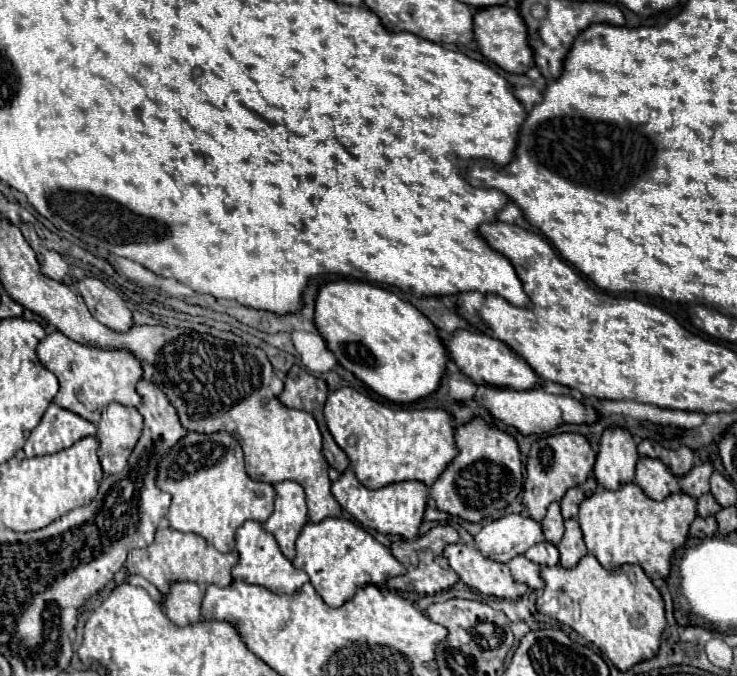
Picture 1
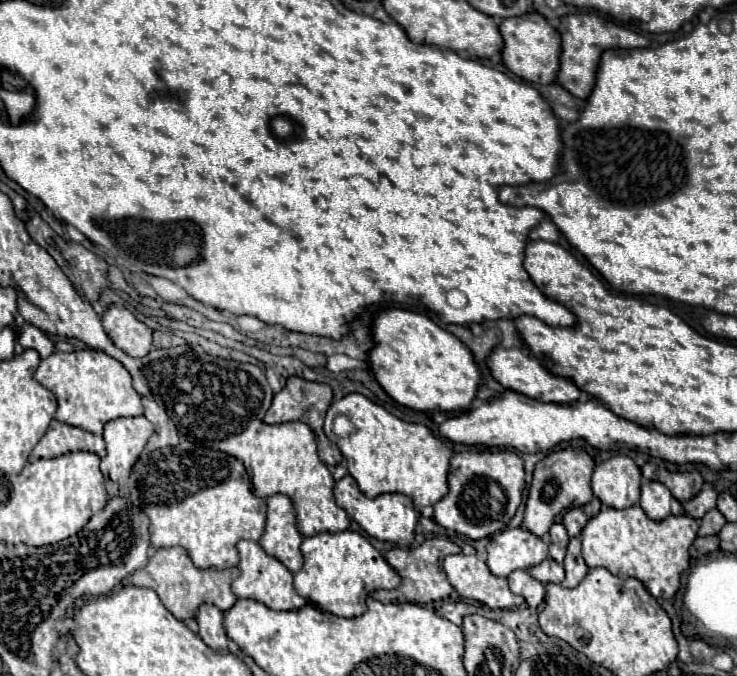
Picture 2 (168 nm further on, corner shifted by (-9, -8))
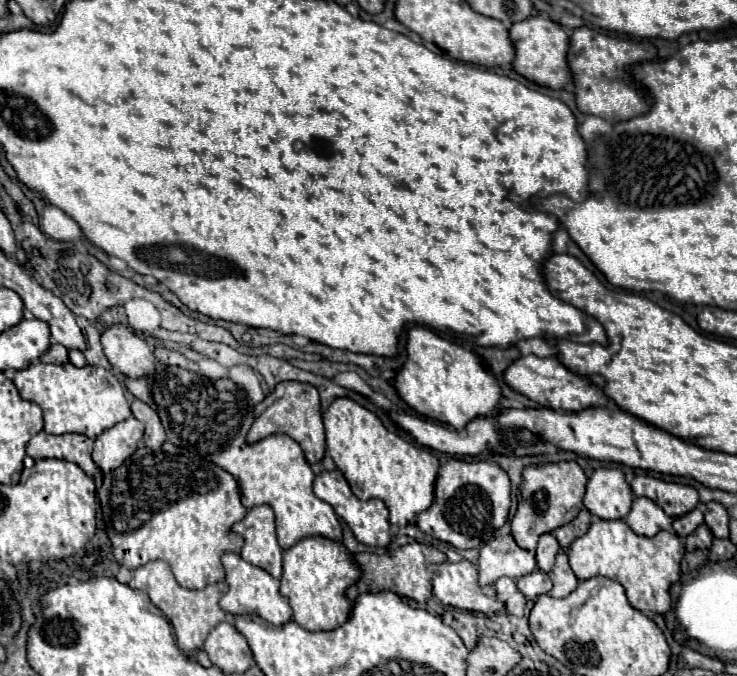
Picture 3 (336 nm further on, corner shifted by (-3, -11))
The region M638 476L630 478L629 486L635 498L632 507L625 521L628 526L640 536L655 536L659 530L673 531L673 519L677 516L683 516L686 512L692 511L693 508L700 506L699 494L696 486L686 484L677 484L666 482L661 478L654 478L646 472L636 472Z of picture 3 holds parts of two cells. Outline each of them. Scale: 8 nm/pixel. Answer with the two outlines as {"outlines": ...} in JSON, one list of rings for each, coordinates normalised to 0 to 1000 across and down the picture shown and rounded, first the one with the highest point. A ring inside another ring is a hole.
{"outlines":[[[[871,697],[863,701],[866,704],[860,710],[855,707],[858,729],[887,740],[912,768],[950,749],[944,719],[904,713]]],[[[862,734],[848,771],[868,793],[889,793],[894,784],[913,786],[913,768],[875,734]]]]}

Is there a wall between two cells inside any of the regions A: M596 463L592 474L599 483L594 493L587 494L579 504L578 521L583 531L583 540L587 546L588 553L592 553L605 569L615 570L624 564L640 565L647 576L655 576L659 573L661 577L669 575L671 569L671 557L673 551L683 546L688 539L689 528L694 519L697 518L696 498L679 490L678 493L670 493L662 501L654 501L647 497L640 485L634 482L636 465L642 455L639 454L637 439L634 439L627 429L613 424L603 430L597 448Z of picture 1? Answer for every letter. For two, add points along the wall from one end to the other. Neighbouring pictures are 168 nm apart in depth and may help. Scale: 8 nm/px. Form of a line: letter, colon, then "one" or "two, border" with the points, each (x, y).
A: two, border (633, 482), (627, 482), (613, 489), (599, 487)

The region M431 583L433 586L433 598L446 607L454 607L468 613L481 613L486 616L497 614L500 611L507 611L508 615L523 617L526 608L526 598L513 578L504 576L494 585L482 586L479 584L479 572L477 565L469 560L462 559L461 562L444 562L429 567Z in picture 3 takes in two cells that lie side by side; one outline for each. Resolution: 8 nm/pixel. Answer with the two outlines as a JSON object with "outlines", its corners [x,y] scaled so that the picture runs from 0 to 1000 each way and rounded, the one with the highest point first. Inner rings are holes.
{"outlines":[[[[636,828],[626,831],[602,831],[582,839],[588,885],[605,898],[616,898],[635,907],[653,907],[659,911],[674,908],[685,901],[685,893],[674,888],[673,870],[669,865],[654,867],[650,864],[647,836]]],[[[684,852],[669,867],[673,870],[674,888],[680,888],[680,892],[685,893],[684,902],[688,904],[689,910],[710,913],[715,886],[700,868],[700,859]]]]}

